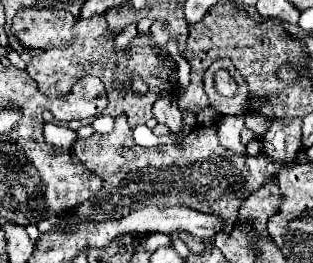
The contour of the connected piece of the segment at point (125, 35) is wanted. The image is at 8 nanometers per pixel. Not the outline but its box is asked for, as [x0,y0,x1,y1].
[113,24,137,52]

